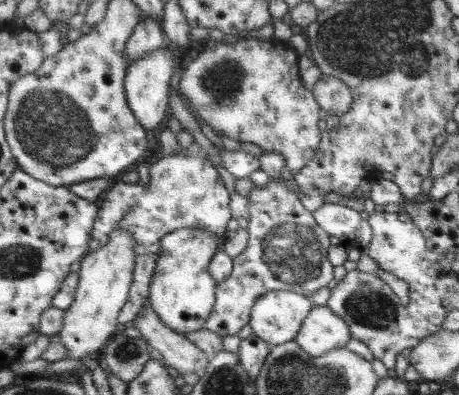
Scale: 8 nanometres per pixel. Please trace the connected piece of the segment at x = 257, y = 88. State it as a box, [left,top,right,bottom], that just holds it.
[178,38,321,176]

